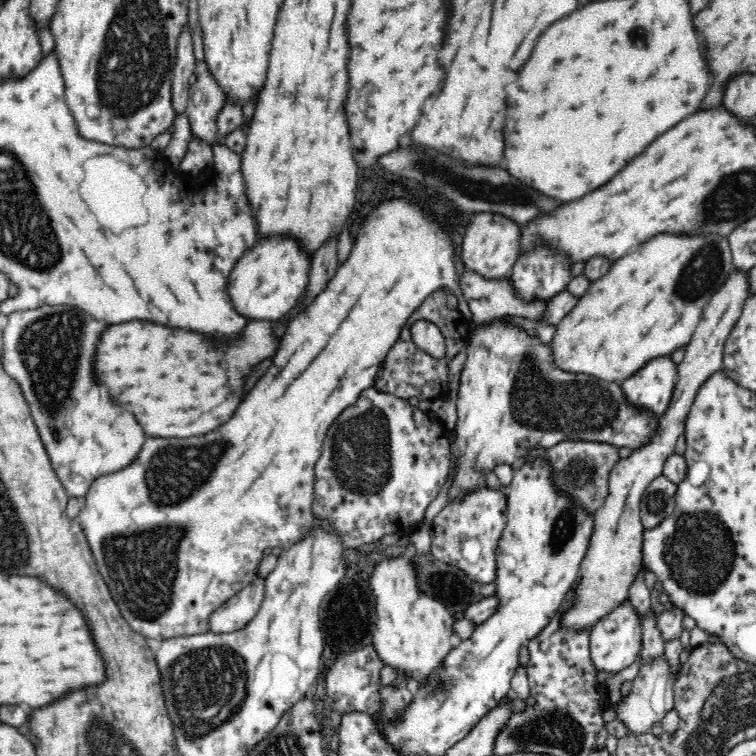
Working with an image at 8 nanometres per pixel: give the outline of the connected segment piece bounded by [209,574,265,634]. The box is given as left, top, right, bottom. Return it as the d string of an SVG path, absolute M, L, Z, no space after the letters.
M256 574L252 584L221 604L209 618L210 631L214 634L235 632L246 627L256 616L265 595L265 579Z

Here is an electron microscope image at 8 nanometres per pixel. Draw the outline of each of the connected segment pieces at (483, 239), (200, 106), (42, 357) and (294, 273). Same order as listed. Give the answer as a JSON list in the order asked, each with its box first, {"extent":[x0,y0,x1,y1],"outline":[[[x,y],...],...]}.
[{"extent":[462,212,521,278],"outline":[[[482,212],[468,218],[465,224],[462,241],[462,259],[465,270],[475,272],[484,278],[509,278],[514,262],[521,254],[521,231],[520,224],[500,214]]]},{"extent":[185,61,225,147],"outline":[[[205,61],[196,62],[194,74],[197,81],[190,88],[185,115],[188,117],[193,138],[214,147],[221,143],[218,138],[216,116],[225,104],[225,94],[219,87],[219,82],[214,80]]]},{"extent":[4,306,144,498],"outline":[[[40,306],[32,310],[16,310],[8,315],[4,332],[4,368],[6,372],[20,384],[28,406],[32,410],[33,422],[47,450],[52,468],[69,498],[82,498],[90,488],[90,484],[106,474],[118,472],[132,464],[144,444],[144,430],[134,420],[134,416],[124,408],[116,406],[106,394],[104,386],[98,386],[94,380],[94,352],[98,334],[106,328],[106,324],[94,320],[84,310],[72,310],[70,306]]]},{"extent":[227,236,311,320],"outline":[[[291,236],[259,238],[253,247],[236,262],[228,278],[227,293],[235,311],[249,320],[287,318],[308,285],[311,259]]]}]

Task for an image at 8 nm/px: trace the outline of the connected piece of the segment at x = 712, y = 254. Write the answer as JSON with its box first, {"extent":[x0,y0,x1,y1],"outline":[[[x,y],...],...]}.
{"extent":[551,236,733,383],"outline":[[[654,236],[636,252],[630,252],[624,258],[615,260],[610,270],[601,276],[600,280],[592,283],[588,291],[578,299],[576,306],[560,324],[555,325],[551,347],[557,367],[564,372],[590,375],[619,383],[628,376],[634,376],[650,360],[671,356],[678,348],[686,347],[692,340],[704,307],[728,280],[733,269],[728,236]]]}

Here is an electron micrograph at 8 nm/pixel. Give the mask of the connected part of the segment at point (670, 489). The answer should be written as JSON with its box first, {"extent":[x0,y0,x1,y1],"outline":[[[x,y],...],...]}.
{"extent":[641,475,677,530],"outline":[[[664,475],[655,478],[646,488],[641,498],[641,521],[645,530],[653,529],[660,524],[662,519],[668,518],[675,507],[675,494],[677,491],[677,485],[668,480]]]}

